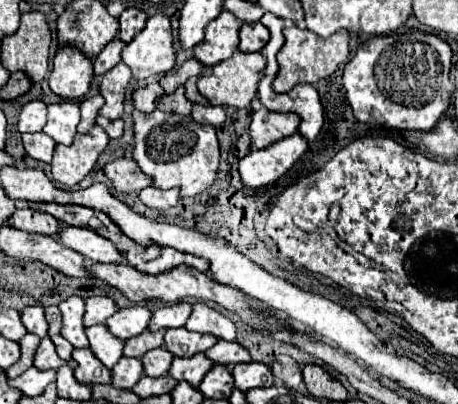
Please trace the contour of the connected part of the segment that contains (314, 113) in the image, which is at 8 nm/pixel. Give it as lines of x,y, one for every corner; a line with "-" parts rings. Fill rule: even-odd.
264,74
258,86
258,98
272,112
294,112
300,116
300,134
306,140
314,140
324,124
324,110
320,104
320,96
314,86
298,84
286,94
276,94
272,90
274,74

